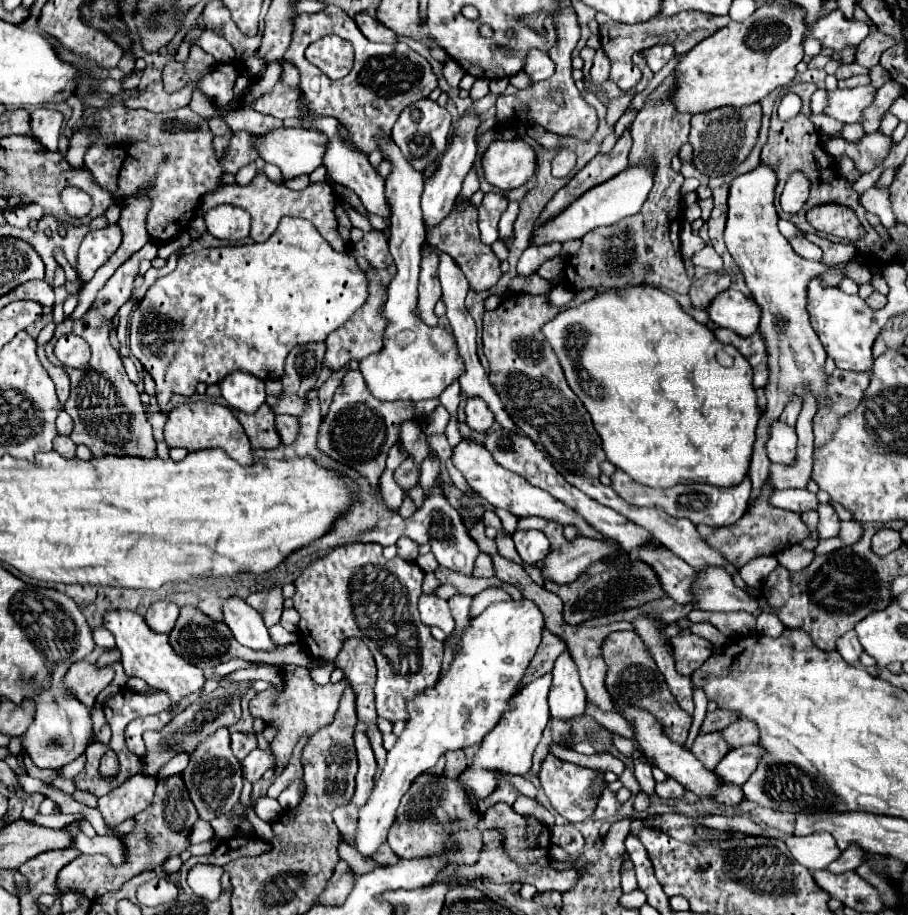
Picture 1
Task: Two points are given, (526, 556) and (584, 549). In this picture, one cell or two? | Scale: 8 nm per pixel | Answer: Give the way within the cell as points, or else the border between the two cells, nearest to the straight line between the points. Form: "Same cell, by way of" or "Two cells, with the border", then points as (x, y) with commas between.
Two cells, with the border (517, 530), (540, 530), (547, 536), (552, 550), (549, 552), (549, 555), (546, 555), (542, 563)

